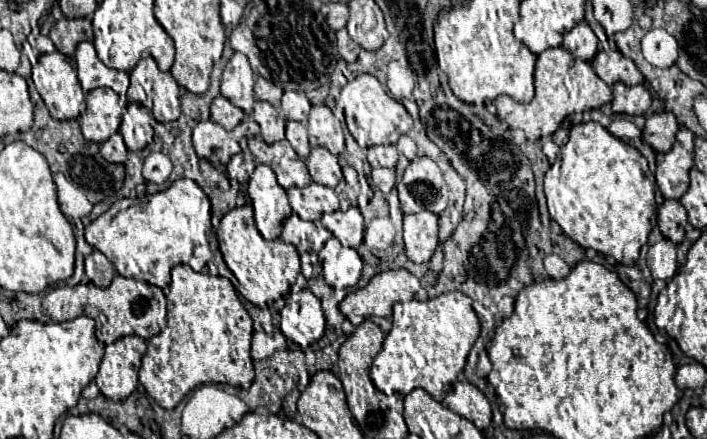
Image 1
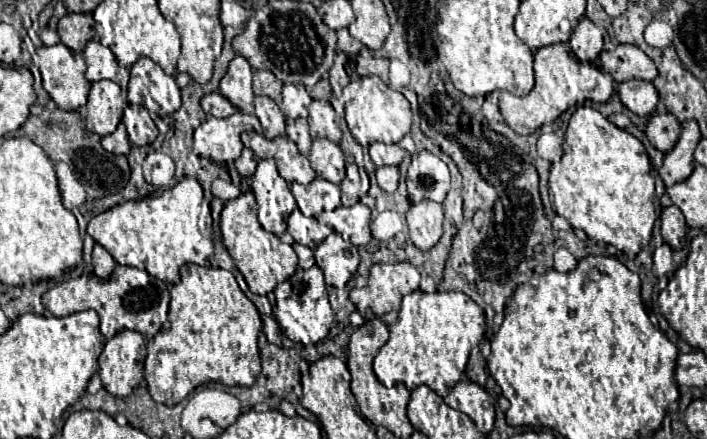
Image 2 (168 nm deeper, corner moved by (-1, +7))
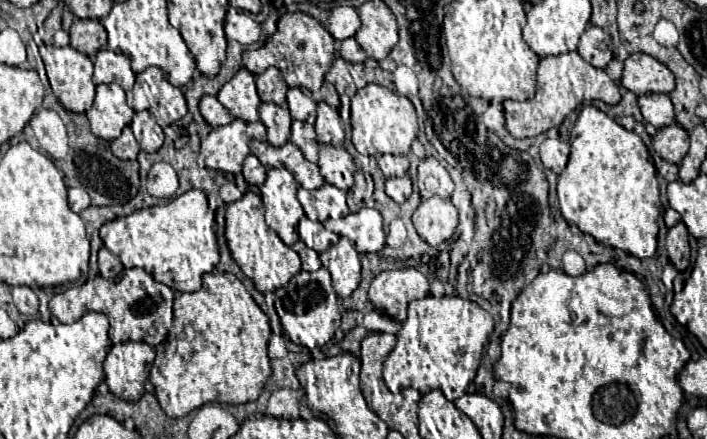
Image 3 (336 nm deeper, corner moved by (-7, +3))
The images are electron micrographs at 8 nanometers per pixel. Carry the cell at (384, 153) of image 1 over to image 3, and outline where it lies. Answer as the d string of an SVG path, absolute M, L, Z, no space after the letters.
M383 154L377 158L379 168L383 172L385 178L393 178L393 176L405 176L409 170L409 158L407 156L391 156L391 154Z

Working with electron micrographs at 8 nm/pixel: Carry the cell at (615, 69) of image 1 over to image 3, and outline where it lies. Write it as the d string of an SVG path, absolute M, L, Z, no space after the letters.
M631 54L625 60L623 86L637 96L643 94L671 94L675 90L673 72L649 54Z

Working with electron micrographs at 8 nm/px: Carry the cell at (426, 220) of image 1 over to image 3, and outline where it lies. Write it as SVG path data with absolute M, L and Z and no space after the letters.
M433 196L423 200L413 214L417 234L431 246L439 246L449 240L459 224L459 212L451 200Z

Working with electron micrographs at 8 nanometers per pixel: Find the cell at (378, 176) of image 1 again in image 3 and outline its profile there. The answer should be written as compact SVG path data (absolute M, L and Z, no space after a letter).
M405 174L401 178L389 178L385 182L385 192L391 196L397 204L403 204L411 196L411 178Z

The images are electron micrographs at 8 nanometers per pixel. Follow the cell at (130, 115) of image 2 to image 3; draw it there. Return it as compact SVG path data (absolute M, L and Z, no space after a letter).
M137 112L130 124L141 150L157 152L163 146L163 130L151 112Z

